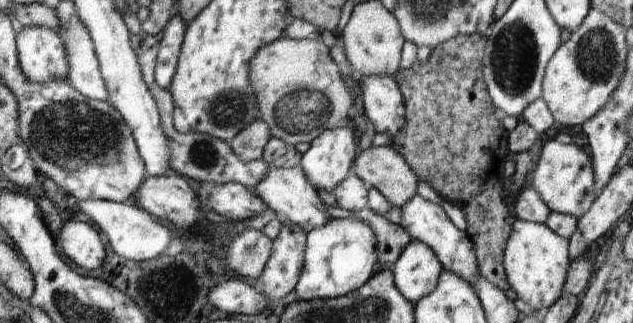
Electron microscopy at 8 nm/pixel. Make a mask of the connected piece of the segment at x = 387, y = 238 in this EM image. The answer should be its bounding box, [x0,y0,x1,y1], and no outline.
[326,206,412,268]

